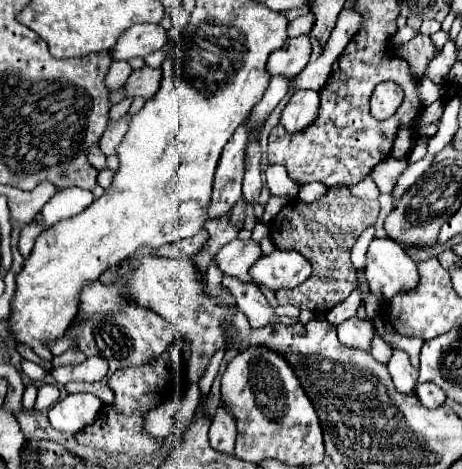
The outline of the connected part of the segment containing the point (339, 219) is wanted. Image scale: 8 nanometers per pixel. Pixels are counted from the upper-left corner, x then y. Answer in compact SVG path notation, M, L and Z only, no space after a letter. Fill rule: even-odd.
M336 185L328 189L320 201L302 203L294 199L280 211L276 219L272 219L270 237L274 245L282 251L298 251L312 263L312 277L308 281L304 281L296 289L276 291L278 303L287 305L276 307L274 309L276 315L297 318L300 314L299 309L312 309L314 313L326 313L338 303L342 303L354 291L354 287L358 285L356 271L364 271L366 267L366 249L374 239L374 227L370 225L376 223L378 211L380 211L378 201L362 203L358 197L350 193L346 185ZM350 249L352 249L352 261L350 261Z

